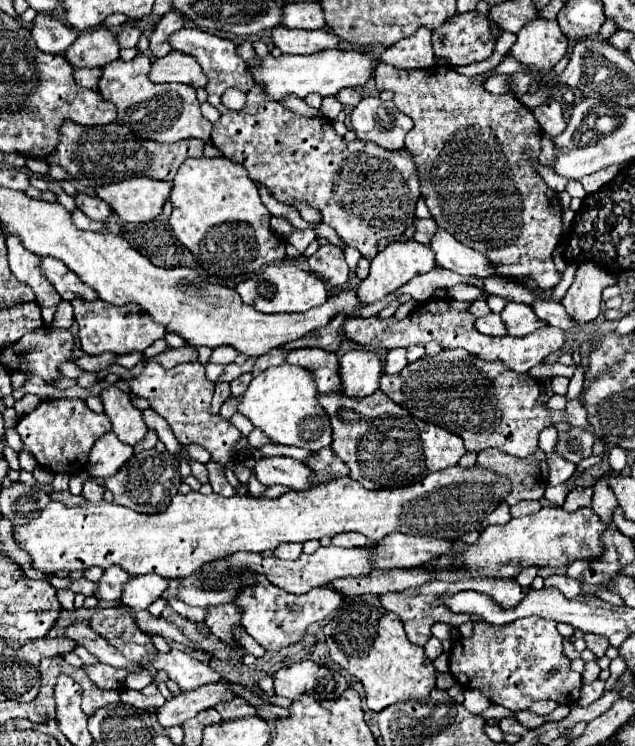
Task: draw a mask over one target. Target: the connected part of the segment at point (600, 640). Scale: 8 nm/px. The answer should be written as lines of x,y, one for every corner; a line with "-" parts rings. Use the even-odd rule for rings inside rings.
586,633
584,635
584,641
586,641
586,645
588,645
588,649
592,651
592,653
596,653
598,657
602,657
604,655
604,651
610,647
610,643
606,641
606,637
602,637
602,635
590,635
590,633

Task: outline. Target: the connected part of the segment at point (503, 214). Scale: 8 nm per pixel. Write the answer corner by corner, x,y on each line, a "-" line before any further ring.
378,65
376,73
374,73
374,79
376,79
376,87
380,91
388,89
388,91
394,93
394,105
414,121
414,129
406,135
406,149
410,153
414,153
414,157
416,157
418,175
420,175
420,193
426,199
426,205
428,205
428,209
432,213
432,219
436,223
442,223
442,227
446,231
466,231
466,245
468,247
488,247
482,253
486,253
486,257
490,257
490,261
494,261
494,265
498,265
498,273
502,277
508,277
508,279
534,277
534,283
540,289
552,289
562,277
562,273
556,271
554,261
552,261
552,253
562,233
562,207
560,207
558,193
552,191
546,185
546,181
540,177
540,173
534,169
534,165
530,161
530,159
538,159
538,155
540,155
542,131
540,131
540,125
534,119
532,111
526,105
522,105
520,99
516,99
512,93
508,93
508,95
492,95
490,91
484,89
486,79
480,79
480,77
492,77
492,75
496,75
496,71
466,77
466,75
460,75
458,71
454,71
452,67
446,67
446,65
432,65
428,69
396,69
392,65

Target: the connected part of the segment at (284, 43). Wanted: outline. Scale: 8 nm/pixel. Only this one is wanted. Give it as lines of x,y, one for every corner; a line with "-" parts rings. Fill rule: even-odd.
278,25
270,31
270,39
282,53
298,53
298,55
308,55
314,51
338,47
338,37
330,33
330,29
300,31

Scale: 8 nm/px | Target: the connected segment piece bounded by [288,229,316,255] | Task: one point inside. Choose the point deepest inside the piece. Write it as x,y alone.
300,239

